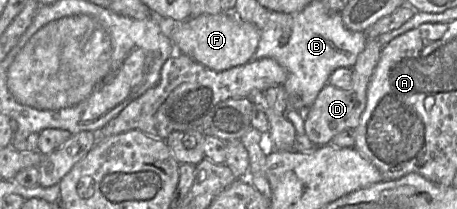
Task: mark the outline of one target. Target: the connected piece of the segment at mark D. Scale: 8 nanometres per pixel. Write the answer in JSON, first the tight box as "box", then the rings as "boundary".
{"box":[304,38,381,146],"boundary":[[[366,38],[364,50],[357,56],[357,60],[352,69],[351,85],[347,89],[339,89],[330,84],[326,84],[318,94],[313,105],[304,110],[305,134],[317,146],[329,145],[332,139],[344,130],[355,129],[360,121],[361,115],[366,106],[367,87],[374,69],[379,61],[381,50],[376,38]]]}

